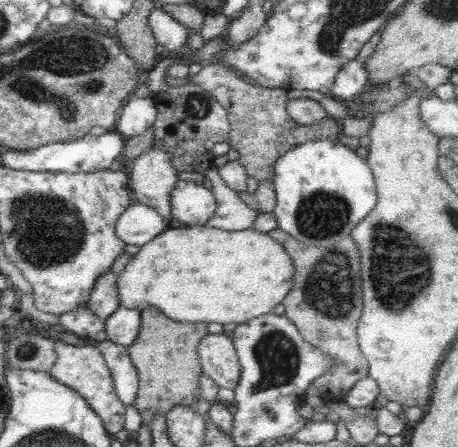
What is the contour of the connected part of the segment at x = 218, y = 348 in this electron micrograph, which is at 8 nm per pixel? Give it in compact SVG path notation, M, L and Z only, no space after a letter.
M208 334L199 345L203 373L219 387L234 389L242 377L239 354L233 338L225 334Z

